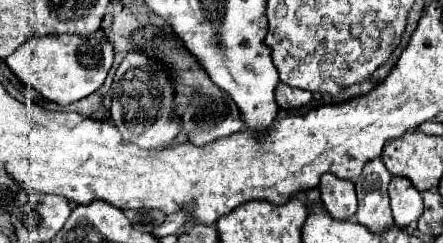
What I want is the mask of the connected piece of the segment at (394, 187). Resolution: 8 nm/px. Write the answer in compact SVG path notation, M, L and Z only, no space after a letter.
M393 177L389 183L389 199L395 223L399 227L407 227L423 213L421 193L413 187L413 183L409 183L409 179Z

